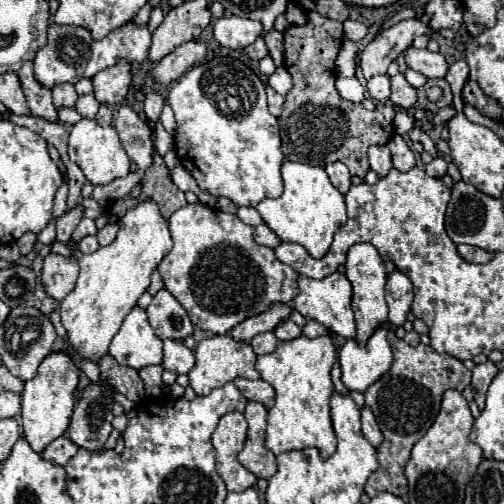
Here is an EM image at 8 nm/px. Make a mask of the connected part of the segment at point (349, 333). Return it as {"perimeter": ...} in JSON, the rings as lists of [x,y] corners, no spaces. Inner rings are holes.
{"perimeter":[[[333,272],[321,280],[299,276],[299,294],[293,300],[293,308],[301,312],[307,320],[317,320],[327,330],[343,338],[355,336],[355,320],[353,320],[353,310],[351,310],[351,282],[341,272]]]}

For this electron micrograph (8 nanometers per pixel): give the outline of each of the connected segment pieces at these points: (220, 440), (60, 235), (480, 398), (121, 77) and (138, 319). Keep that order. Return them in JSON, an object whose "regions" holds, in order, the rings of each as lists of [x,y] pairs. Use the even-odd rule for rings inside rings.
{"regions":[[[[243,412],[225,414],[211,436],[211,444],[217,456],[217,474],[223,478],[229,492],[243,492],[257,482],[255,474],[245,470],[237,460],[237,454],[243,450],[245,438],[247,420]]],[[[77,204],[75,208],[67,210],[63,216],[57,218],[55,222],[55,228],[57,228],[57,240],[59,242],[69,242],[71,238],[67,238],[67,234],[71,234],[75,230],[75,218],[77,218],[77,208],[81,208],[81,204]]],[[[489,360],[485,364],[477,364],[475,370],[473,370],[473,382],[471,382],[471,386],[473,386],[473,394],[475,394],[475,402],[477,402],[479,410],[485,408],[487,388],[489,388],[489,384],[495,378],[497,372],[499,372],[497,366],[493,362],[489,362]]],[[[119,60],[115,66],[101,70],[93,78],[95,98],[103,104],[121,104],[131,86],[131,64],[127,60]]],[[[135,306],[109,346],[109,354],[119,364],[135,370],[141,370],[149,364],[161,364],[163,360],[163,342],[155,336],[146,314],[143,308]]]]}

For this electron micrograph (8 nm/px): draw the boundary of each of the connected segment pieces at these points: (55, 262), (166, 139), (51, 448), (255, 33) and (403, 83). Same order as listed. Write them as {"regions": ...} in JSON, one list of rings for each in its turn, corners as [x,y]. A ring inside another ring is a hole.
{"regions":[[[[49,254],[43,264],[43,286],[49,296],[55,300],[63,300],[75,286],[79,276],[79,262],[75,256],[65,258],[59,254]]],[[[160,121],[155,124],[156,140],[155,146],[158,154],[163,158],[164,155],[174,148],[173,135],[166,132]]],[[[55,438],[45,450],[43,450],[43,458],[51,458],[51,462],[55,462],[55,464],[59,464],[59,466],[65,466],[67,464],[67,460],[71,458],[71,456],[75,456],[75,452],[77,452],[79,448],[77,448],[77,444],[75,442],[71,442],[69,438]]],[[[223,16],[213,26],[215,40],[231,50],[243,50],[263,34],[263,26],[241,16]]],[[[397,74],[391,78],[391,98],[389,98],[395,106],[409,110],[415,106],[417,102],[417,92],[415,88],[405,80],[403,74]]]]}

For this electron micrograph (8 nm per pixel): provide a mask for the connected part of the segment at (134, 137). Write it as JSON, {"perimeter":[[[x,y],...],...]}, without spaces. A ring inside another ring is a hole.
{"perimeter":[[[121,106],[113,120],[113,128],[119,134],[123,150],[127,152],[131,162],[137,164],[137,174],[143,176],[145,170],[151,166],[155,154],[147,120],[143,120],[131,106]]]}

